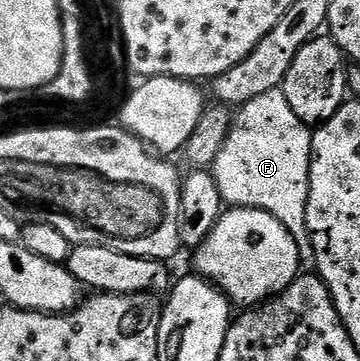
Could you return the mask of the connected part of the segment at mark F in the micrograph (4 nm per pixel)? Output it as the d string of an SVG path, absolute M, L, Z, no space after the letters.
M278 89L266 92L263 96L254 96L254 100L239 107L232 131L226 136L226 144L222 144L222 152L218 152L210 167L218 184L218 192L229 207L245 206L270 212L270 216L278 219L291 232L298 244L300 271L303 274L315 273L317 268L317 256L314 255L314 244L310 240L310 228L306 228L311 163L312 130L305 126L302 120L298 120L298 116L294 116L294 108L286 104L283 89Z

